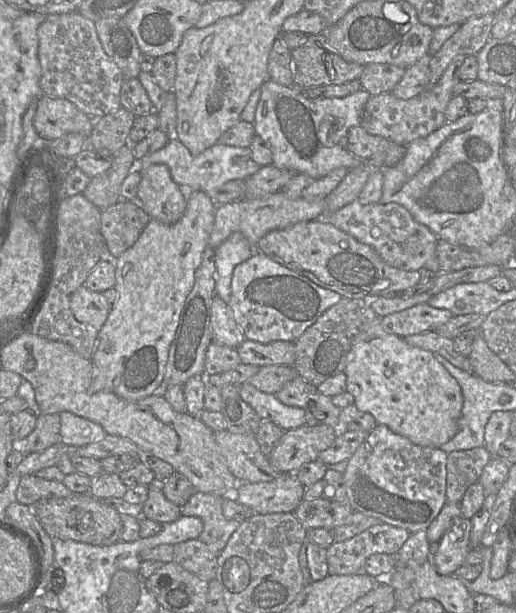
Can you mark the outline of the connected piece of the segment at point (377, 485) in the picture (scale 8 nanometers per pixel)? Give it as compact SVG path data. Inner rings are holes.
M377 424L348 459L343 473L351 508L410 533L426 531L447 502L447 456L439 447L416 445Z

